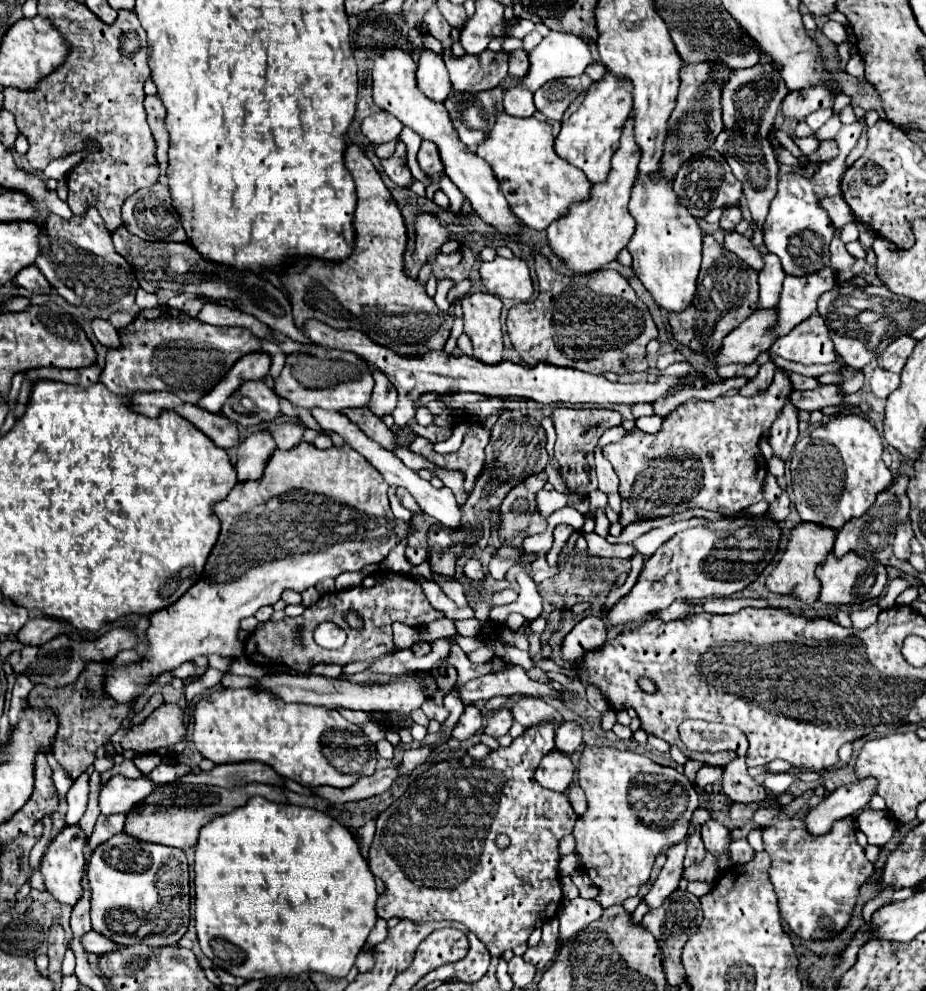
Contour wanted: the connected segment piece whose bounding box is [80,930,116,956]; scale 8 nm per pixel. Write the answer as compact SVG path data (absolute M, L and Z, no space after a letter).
M92 930L92 932L82 934L80 942L82 942L82 946L84 946L88 952L98 954L98 956L116 948L116 944L114 944L112 940L106 940L106 936L100 936L100 934L98 934L98 932L94 932L94 930Z

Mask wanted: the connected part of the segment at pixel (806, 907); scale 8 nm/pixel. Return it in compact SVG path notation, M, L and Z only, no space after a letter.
M852 816L836 820L832 830L828 834L820 834L820 836L810 834L802 820L788 818L780 824L768 826L762 832L762 838L764 838L764 850L772 858L770 880L774 884L776 896L778 896L780 916L788 922L790 930L804 940L822 940L822 938L830 938L836 932L840 932L850 920L850 912L856 904L860 884L874 872L874 866L866 858L864 848L856 842L856 826L854 826Z

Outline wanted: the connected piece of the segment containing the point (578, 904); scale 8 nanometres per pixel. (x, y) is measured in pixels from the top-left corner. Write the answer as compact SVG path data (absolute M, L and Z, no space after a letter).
M574 898L574 900L564 900L562 908L558 910L560 918L560 942L566 942L570 936L574 936L578 930L586 928L594 920L602 916L602 906L596 900L584 900L584 898Z

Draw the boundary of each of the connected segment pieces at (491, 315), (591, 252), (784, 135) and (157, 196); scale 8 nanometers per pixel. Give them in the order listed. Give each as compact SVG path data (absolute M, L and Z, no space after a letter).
M476 292L462 298L460 304L464 310L464 332L472 342L474 358L484 364L498 364L502 360L500 298Z
M628 118L622 130L620 148L612 156L612 170L606 182L594 184L588 200L574 202L566 214L562 214L558 220L554 220L548 226L548 242L554 254L558 254L568 264L568 268L572 268L576 274L594 272L606 266L630 242L636 222L628 212L628 200L630 200L632 186L638 178L640 158L642 152L638 150L638 144L634 140L634 120Z
M779 130L776 133L776 139L778 142L786 148L793 156L799 157L801 155L801 150L799 147L792 141L789 134L785 131Z
M156 184L152 188L142 188L134 192L124 204L122 204L122 222L128 228L128 232L144 238L144 240L174 240L174 242L186 242L188 236L182 228L180 214L172 206L172 196L168 186Z

